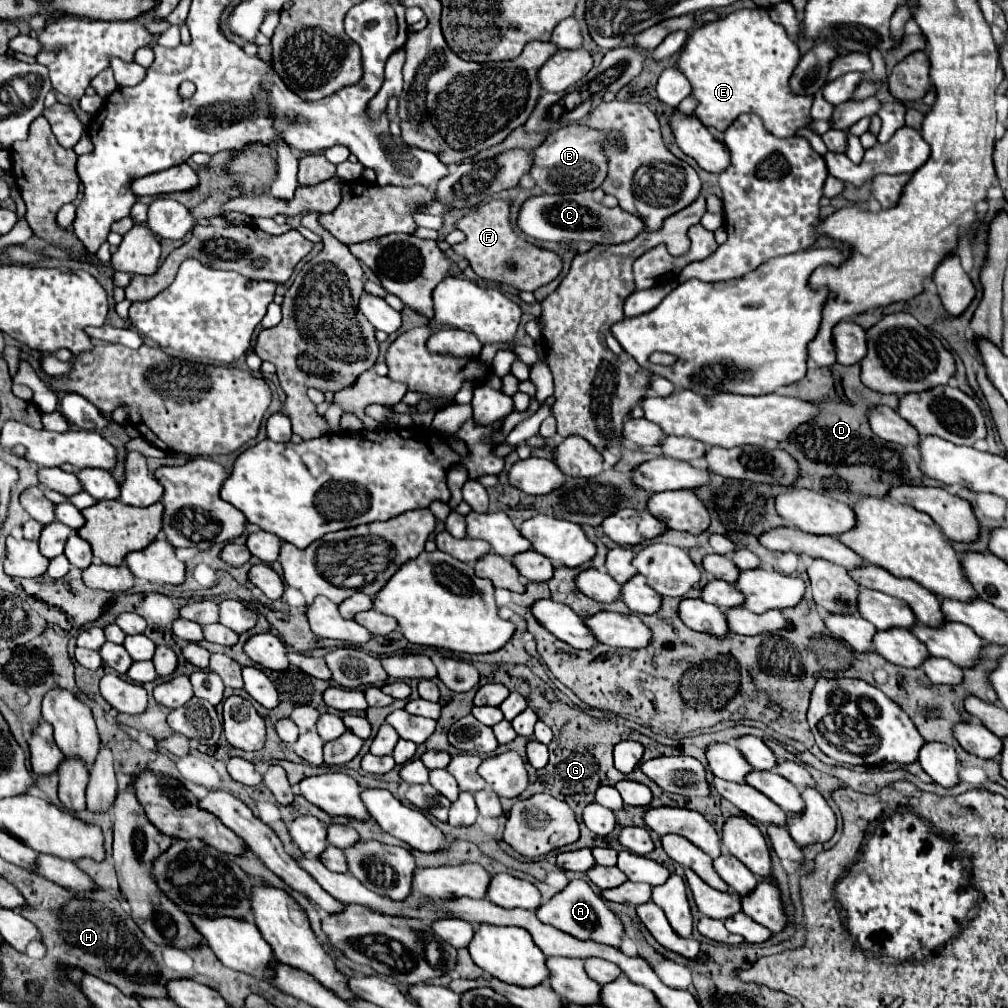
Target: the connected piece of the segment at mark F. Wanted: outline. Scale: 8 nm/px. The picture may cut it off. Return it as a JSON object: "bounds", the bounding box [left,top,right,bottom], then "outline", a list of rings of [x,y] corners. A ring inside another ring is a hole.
{"bounds":[453,200,563,292],"outline":[[[491,200],[475,210],[469,210],[455,222],[455,228],[465,234],[465,240],[461,244],[455,244],[453,250],[465,256],[475,274],[485,280],[495,280],[517,290],[535,292],[537,288],[555,280],[563,268],[561,258],[553,250],[545,250],[515,234],[511,226],[511,200]],[[509,260],[515,260],[515,270],[507,268]]]}

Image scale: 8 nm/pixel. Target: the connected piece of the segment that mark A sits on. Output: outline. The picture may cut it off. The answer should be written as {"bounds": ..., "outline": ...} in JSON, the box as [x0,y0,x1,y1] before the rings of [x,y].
{"bounds":[535,880,625,948],"outline":[[[585,880],[569,882],[565,890],[561,890],[549,902],[539,906],[539,910],[535,910],[535,914],[543,924],[555,926],[557,930],[561,930],[565,934],[571,934],[579,940],[593,940],[593,942],[599,942],[599,944],[607,944],[607,946],[613,946],[613,948],[621,946],[623,932],[625,932],[625,926],[623,926],[621,918],[615,916],[609,910],[605,900],[601,896],[597,896],[591,890],[589,882],[585,882]]]}

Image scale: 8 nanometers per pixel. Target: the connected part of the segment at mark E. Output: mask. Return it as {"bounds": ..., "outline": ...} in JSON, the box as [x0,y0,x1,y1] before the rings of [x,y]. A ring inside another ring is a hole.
{"bounds":[677,8,813,138],"outline":[[[753,8],[753,10],[737,10],[723,20],[715,20],[693,30],[687,38],[685,50],[679,56],[677,68],[683,70],[683,74],[689,78],[693,86],[693,96],[699,100],[695,114],[705,126],[725,132],[739,114],[759,114],[763,118],[765,128],[771,134],[779,138],[789,138],[799,128],[807,126],[807,120],[811,118],[809,110],[813,104],[813,96],[799,96],[789,86],[789,78],[799,58],[801,58],[799,48],[795,42],[789,40],[785,28],[775,24],[769,18],[767,10]]]}

